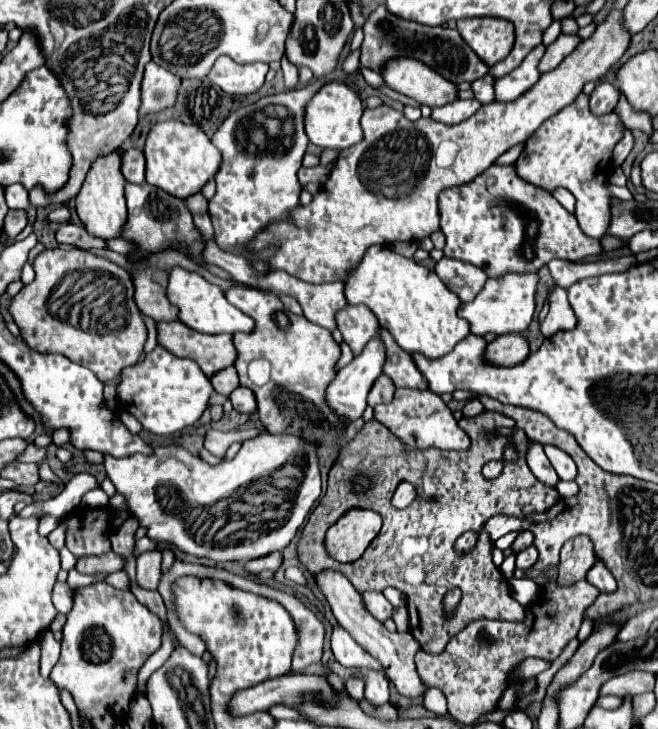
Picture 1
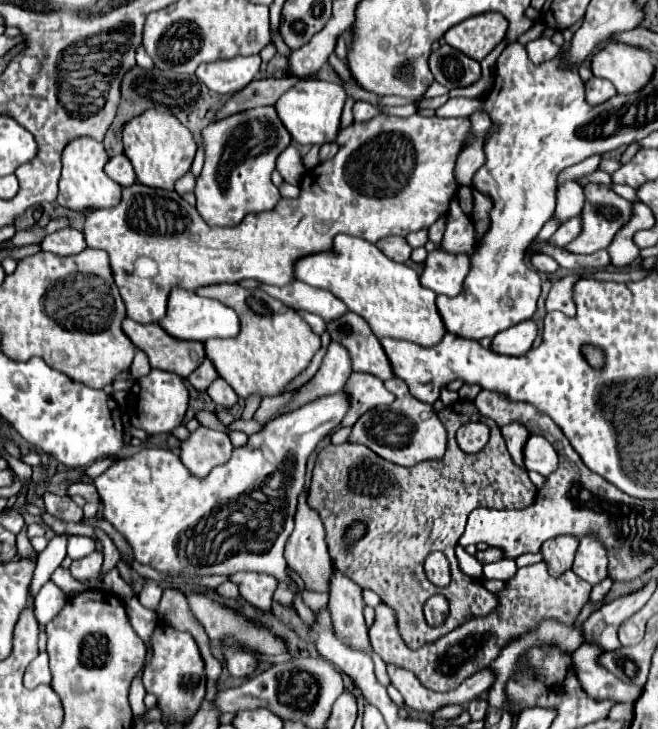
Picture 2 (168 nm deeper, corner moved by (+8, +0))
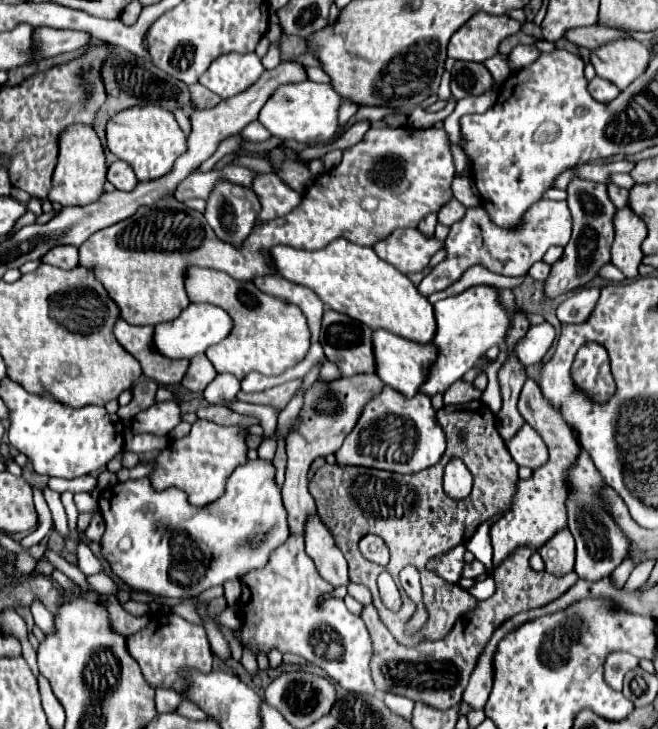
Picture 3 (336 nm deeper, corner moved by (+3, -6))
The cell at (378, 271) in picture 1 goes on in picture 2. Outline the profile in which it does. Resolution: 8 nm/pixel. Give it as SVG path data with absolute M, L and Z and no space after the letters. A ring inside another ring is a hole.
M338 234L334 242L336 250L310 254L298 262L298 280L330 290L350 312L360 314L378 338L408 340L420 346L436 346L444 338L446 326L436 308L436 294L420 284L416 270L390 260L362 238Z

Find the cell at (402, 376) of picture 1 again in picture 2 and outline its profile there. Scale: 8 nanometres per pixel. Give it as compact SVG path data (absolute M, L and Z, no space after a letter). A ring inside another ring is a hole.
M346 312L338 322L328 324L328 332L332 340L342 342L350 350L354 372L374 374L380 380L394 378L392 364L386 358L380 340L374 336L374 332L362 316Z

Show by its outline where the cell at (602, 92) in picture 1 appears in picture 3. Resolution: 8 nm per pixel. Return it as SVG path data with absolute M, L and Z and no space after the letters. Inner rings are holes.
M595 76L589 86L587 86L589 94L599 100L599 102L607 102L607 100L613 100L615 96L619 96L619 88L613 84L613 82L607 82L605 78L599 78Z

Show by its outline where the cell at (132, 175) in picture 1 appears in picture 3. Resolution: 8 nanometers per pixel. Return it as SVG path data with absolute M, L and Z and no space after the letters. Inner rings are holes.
M115 160L109 170L107 170L107 180L117 188L117 190L131 190L137 184L137 176L133 168L127 162Z

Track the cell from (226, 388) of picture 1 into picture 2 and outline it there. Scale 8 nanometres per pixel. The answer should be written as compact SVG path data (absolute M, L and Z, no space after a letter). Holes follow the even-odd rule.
M206 360L206 362L202 362L202 366L198 366L198 370L194 370L194 374L188 376L188 382L196 390L206 390L216 378L218 378L218 372L216 372L214 364L210 360Z

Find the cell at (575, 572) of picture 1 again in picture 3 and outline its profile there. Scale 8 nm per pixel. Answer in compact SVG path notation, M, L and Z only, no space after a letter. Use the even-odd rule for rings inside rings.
M567 528L555 532L555 536L549 538L537 552L545 562L545 570L555 576L563 576L575 566L575 540Z

